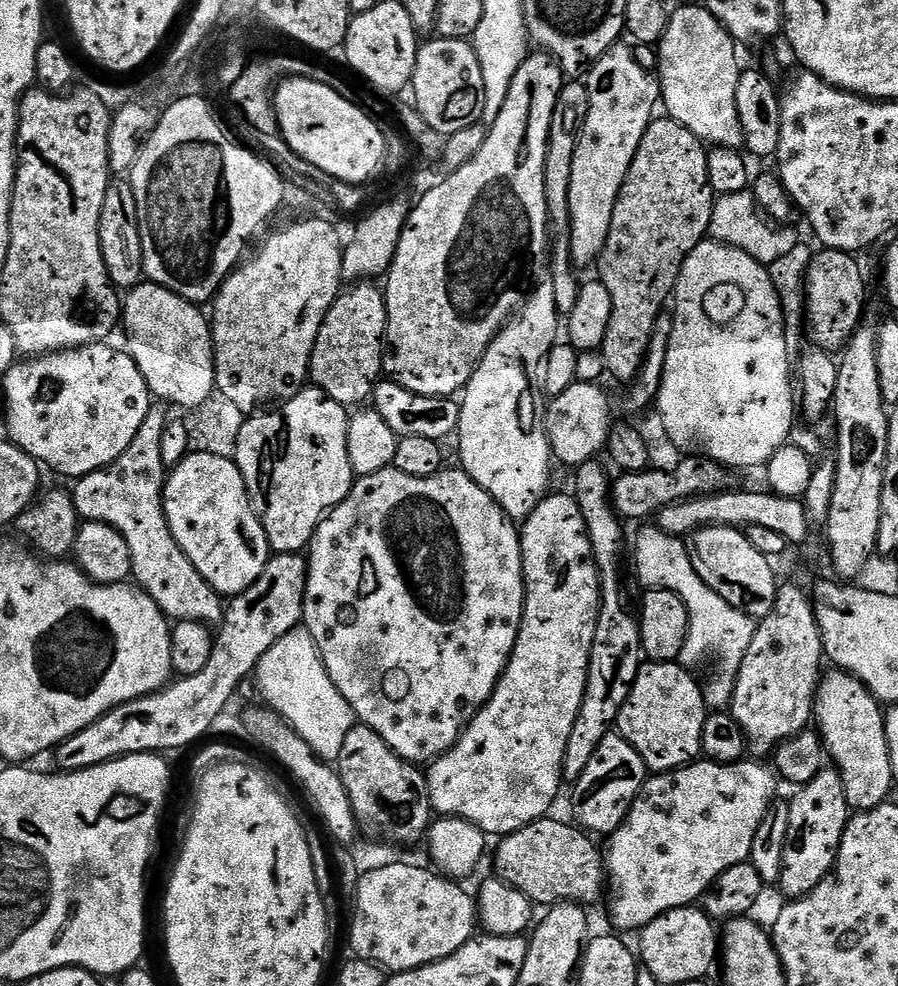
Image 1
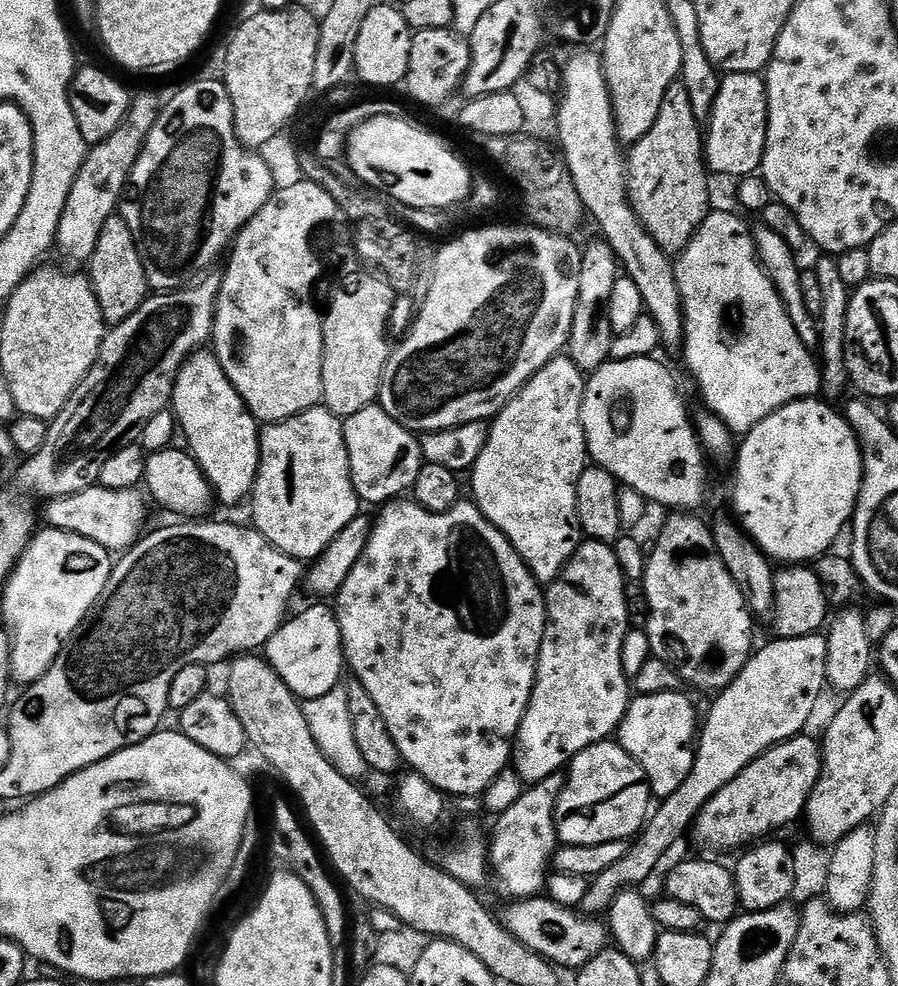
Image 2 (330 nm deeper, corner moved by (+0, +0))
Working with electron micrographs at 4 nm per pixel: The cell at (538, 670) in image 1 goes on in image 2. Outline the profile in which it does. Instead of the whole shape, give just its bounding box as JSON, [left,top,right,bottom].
[514,539,630,785]

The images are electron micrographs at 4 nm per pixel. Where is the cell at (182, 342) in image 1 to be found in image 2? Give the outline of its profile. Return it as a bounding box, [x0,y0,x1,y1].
[170,351,260,504]

